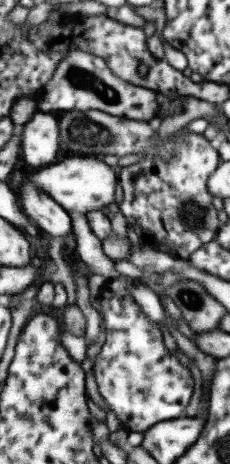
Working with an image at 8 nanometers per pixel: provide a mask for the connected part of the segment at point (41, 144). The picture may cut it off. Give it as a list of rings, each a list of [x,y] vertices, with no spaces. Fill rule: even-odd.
[[[36,110],[22,128],[20,152],[22,163],[37,169],[54,164],[65,153],[60,146],[56,113]]]

